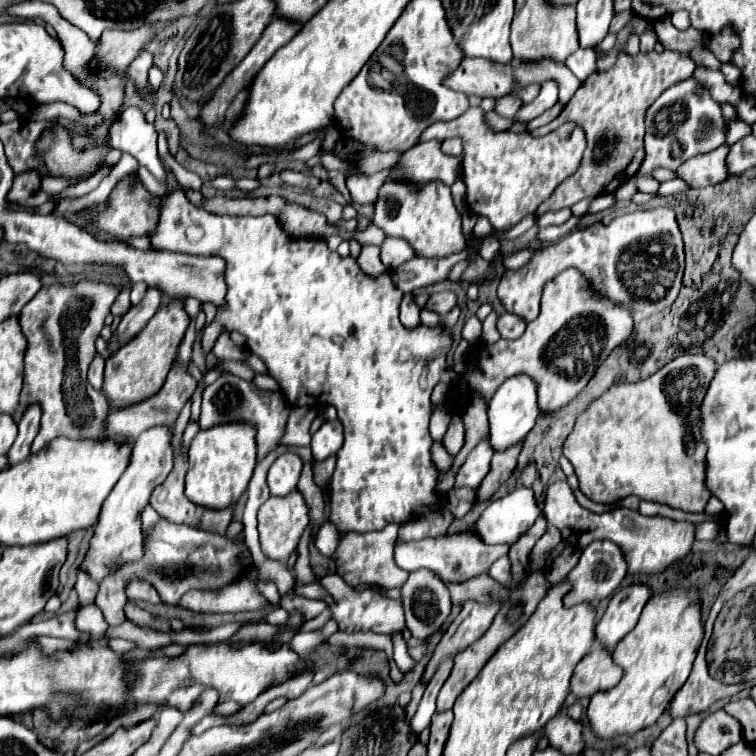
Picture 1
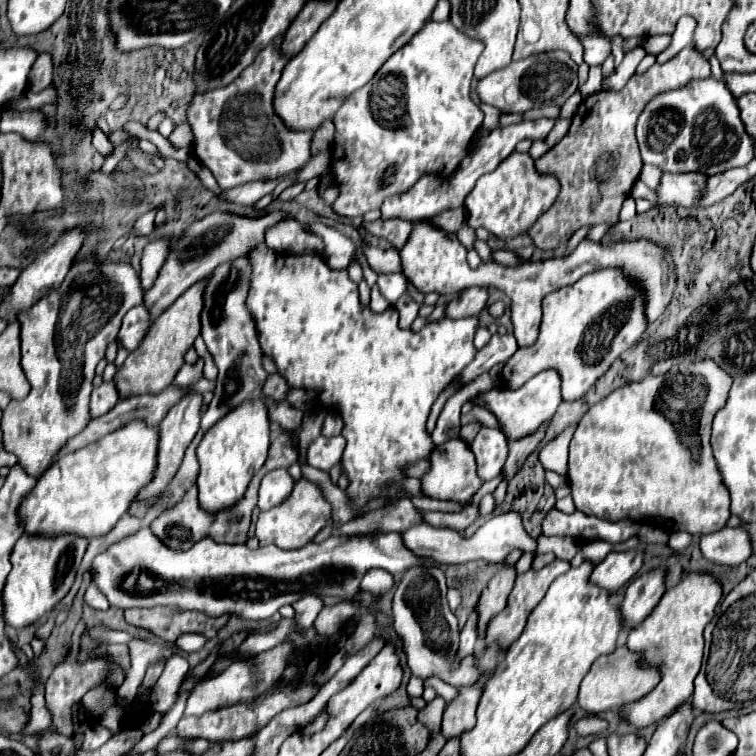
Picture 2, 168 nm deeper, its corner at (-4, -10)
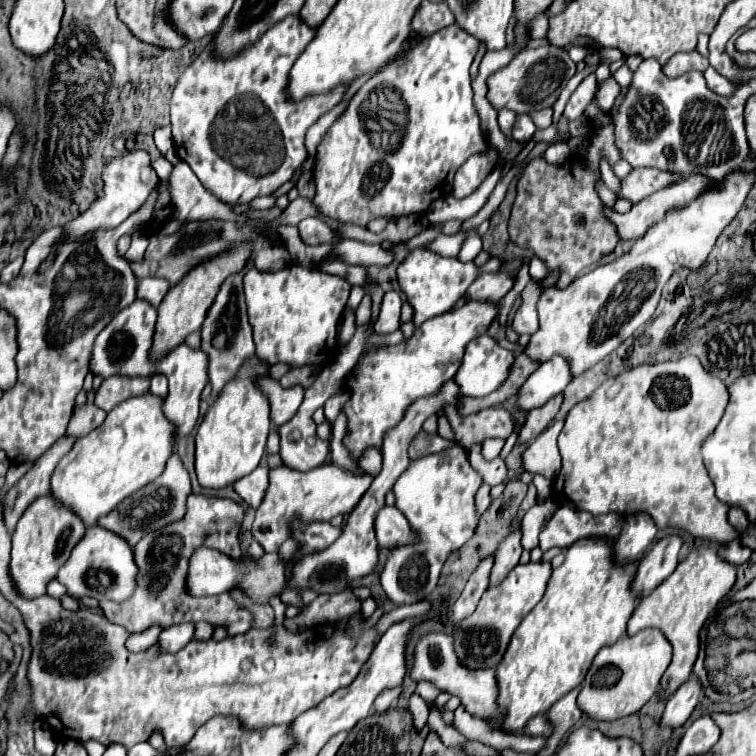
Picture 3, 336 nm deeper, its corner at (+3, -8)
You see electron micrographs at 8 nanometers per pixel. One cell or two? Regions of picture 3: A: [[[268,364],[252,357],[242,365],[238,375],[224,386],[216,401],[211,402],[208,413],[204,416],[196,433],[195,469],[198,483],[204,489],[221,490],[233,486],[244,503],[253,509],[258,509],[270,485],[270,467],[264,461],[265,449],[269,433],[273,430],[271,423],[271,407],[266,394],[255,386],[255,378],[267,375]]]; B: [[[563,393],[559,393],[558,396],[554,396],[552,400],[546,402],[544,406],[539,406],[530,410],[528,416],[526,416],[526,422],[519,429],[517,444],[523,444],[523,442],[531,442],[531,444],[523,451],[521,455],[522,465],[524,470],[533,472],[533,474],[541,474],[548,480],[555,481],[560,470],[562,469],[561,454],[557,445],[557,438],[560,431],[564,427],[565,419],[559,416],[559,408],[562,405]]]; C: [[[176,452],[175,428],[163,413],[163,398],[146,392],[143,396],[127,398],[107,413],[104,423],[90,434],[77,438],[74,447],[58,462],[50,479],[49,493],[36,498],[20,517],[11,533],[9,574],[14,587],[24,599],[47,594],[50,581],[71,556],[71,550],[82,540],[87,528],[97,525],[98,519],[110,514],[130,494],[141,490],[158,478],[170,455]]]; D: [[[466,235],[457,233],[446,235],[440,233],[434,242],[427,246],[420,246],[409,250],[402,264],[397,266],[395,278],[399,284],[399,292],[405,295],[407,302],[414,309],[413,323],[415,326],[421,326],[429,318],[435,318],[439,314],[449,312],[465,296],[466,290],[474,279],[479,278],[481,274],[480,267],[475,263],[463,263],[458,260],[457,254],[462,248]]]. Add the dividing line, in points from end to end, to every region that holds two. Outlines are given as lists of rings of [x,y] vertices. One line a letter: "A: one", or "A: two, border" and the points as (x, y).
A: two, border (263, 460), (246, 475), (240, 477), (233, 485)
B: two, border (558, 417), (544, 429), (530, 441)
C: two, border (49, 493), (55, 501), (67, 506), (87, 527)
D: two, border (426, 247), (444, 256), (456, 257)

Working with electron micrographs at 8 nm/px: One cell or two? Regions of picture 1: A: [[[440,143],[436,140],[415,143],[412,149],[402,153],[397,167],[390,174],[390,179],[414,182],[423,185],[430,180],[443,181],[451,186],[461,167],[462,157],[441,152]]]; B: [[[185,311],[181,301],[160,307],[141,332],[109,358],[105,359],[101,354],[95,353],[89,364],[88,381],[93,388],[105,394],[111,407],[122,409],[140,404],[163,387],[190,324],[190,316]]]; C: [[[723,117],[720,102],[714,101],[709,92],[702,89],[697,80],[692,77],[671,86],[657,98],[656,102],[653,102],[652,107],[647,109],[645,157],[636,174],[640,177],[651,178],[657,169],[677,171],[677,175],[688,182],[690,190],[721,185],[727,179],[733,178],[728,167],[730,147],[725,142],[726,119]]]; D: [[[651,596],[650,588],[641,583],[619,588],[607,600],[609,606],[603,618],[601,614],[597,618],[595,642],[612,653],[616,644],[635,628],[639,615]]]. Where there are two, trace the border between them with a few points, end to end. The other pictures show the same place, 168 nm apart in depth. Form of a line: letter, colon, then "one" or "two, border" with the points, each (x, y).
A: one
B: two, border (106, 359), (103, 366), (101, 390)
C: two, border (725, 144), (722, 143), (713, 149), (692, 155), (677, 170)
D: one

